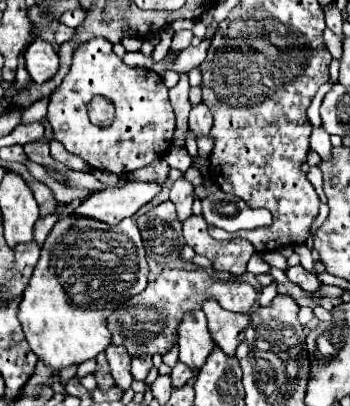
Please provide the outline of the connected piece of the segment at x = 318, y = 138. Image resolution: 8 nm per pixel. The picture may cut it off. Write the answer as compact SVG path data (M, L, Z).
M313 130L311 134L311 148L325 160L331 158L331 142L329 142L329 134L325 130Z

